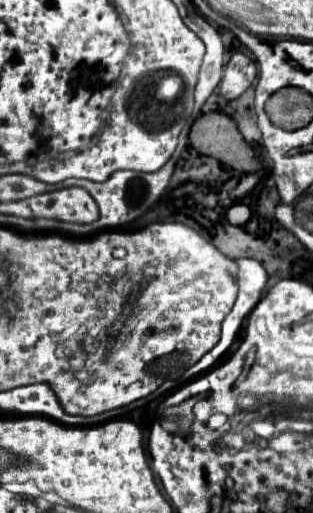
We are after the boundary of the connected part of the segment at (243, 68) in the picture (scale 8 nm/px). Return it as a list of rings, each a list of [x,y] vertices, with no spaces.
[[[242,52],[232,54],[218,84],[220,96],[224,100],[236,100],[250,88],[254,78],[256,78],[256,64]]]

